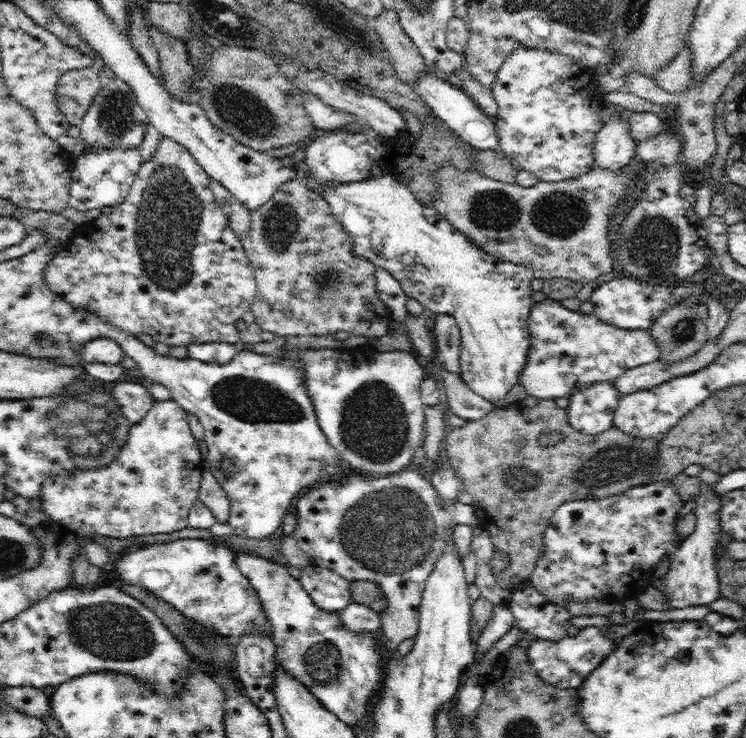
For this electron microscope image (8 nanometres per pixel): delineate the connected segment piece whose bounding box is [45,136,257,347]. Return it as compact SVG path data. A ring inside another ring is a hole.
M161 136L158 149L153 153L152 159L144 163L136 175L135 182L122 204L114 207L109 214L102 213L95 219L78 228L72 238L60 249L52 262L46 268L45 281L58 296L70 303L78 310L93 312L96 316L103 318L108 324L126 331L128 334L150 334L156 342L163 342L170 346L185 346L202 343L225 342L234 344L238 341L239 332L236 331L236 320L250 309L257 292L255 271L251 266L241 240L230 228L228 216L216 203L212 189L210 189L210 176L204 168L198 164L192 154L184 149L180 143Z

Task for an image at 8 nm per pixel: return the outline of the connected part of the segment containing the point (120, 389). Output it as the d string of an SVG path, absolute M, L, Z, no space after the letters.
M131 381L116 384L112 397L119 402L122 413L132 425L140 422L156 402L148 388Z

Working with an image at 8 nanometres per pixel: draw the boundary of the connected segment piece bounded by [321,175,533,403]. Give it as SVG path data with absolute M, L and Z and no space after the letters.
M382 175L375 177L368 177L359 182L352 182L348 184L336 184L336 186L328 186L322 190L321 196L329 203L332 214L337 217L344 230L353 240L353 250L357 256L370 260L377 268L384 268L392 275L407 297L412 297L420 301L420 304L425 308L426 313L444 313L453 316L460 329L461 344L460 344L460 375L463 381L485 400L490 403L502 400L506 394L512 390L520 382L526 358L528 358L528 348L530 348L530 334L528 330L528 316L532 308L530 301L530 282L533 279L533 272L530 269L518 264L511 264L510 262L498 259L476 246L463 232L460 232L455 226L452 226L436 209L429 206L424 206L414 197L410 188L400 183L400 180L392 177L392 175Z

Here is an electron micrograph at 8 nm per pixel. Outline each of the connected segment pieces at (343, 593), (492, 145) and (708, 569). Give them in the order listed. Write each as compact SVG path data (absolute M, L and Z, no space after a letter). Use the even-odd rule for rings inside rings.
M314 562L303 568L299 581L314 604L325 612L340 612L353 603L350 581Z
M436 71L424 72L418 82L413 85L416 92L422 95L422 99L430 107L431 112L438 120L442 120L448 129L456 136L469 143L472 148L496 150L500 149L496 124L488 119L484 111L468 96L464 90L455 87L440 76Z
M702 485L700 494L695 500L693 512L696 516L695 530L682 540L674 556L670 558L668 572L662 578L665 591L673 609L688 608L689 606L710 605L720 597L720 581L716 572L715 553L716 538L720 536L720 516L722 503L720 495L712 491L712 485Z

